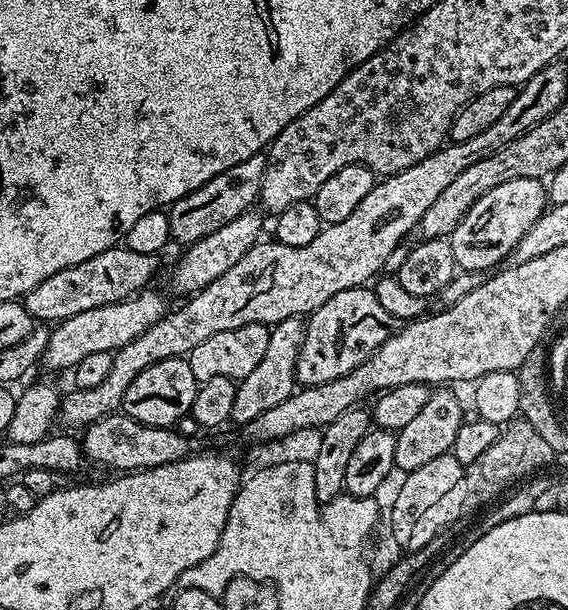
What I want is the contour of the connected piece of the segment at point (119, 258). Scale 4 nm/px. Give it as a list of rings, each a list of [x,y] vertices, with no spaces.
[[[114,247],[99,255],[91,255],[91,259],[75,267],[67,267],[51,275],[51,279],[43,279],[39,287],[35,287],[27,294],[23,304],[33,316],[34,322],[66,321],[71,319],[71,315],[79,315],[82,311],[91,311],[95,307],[107,307],[111,303],[126,301],[136,293],[148,290],[149,280],[157,273],[157,260],[159,257],[156,253]]]

